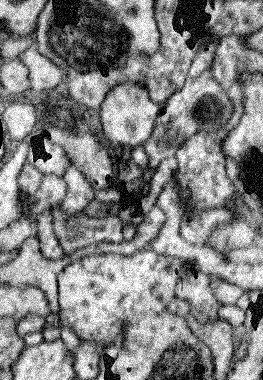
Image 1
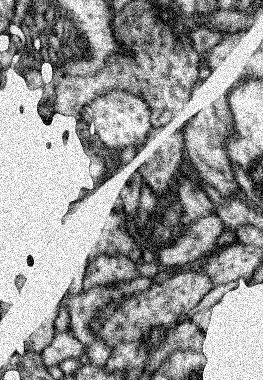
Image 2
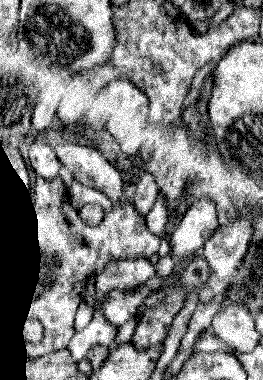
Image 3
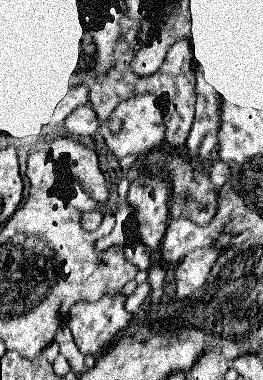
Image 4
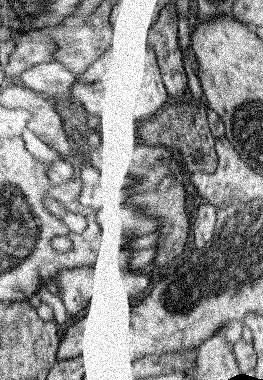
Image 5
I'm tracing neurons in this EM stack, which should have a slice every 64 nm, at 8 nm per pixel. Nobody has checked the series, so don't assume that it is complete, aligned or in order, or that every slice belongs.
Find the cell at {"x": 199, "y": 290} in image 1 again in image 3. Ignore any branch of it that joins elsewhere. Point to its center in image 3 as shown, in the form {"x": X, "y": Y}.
{"x": 236, "y": 325}

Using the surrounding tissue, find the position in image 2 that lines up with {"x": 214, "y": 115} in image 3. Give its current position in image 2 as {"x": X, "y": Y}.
{"x": 223, "y": 146}

